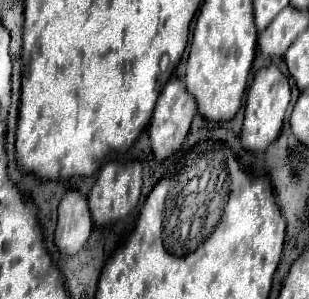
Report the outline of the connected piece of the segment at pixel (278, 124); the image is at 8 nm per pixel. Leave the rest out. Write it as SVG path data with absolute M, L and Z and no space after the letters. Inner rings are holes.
M276 65L264 67L256 73L250 89L248 89L248 99L244 107L244 127L242 127L242 147L252 153L264 153L270 143L274 143L282 131L284 125L284 115L290 103L290 85L288 79L278 71Z

